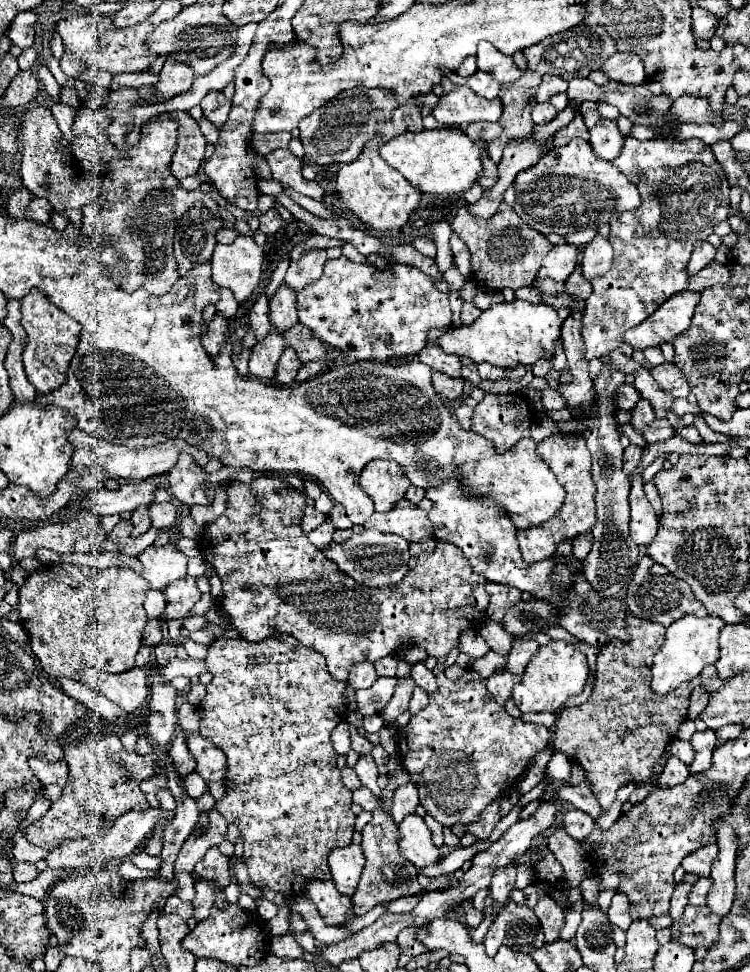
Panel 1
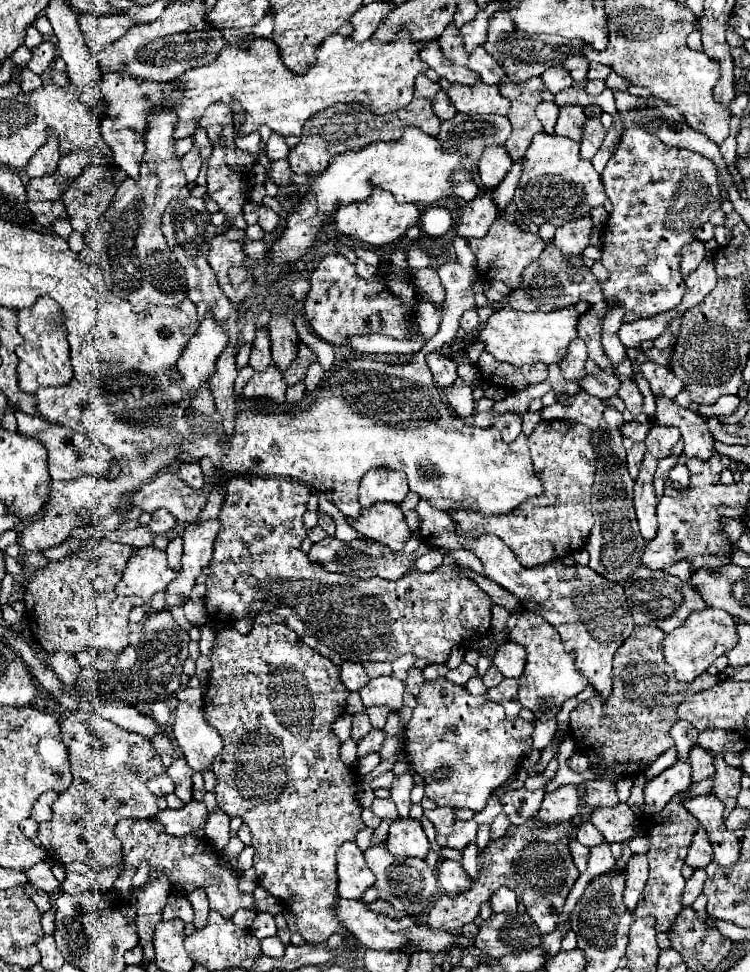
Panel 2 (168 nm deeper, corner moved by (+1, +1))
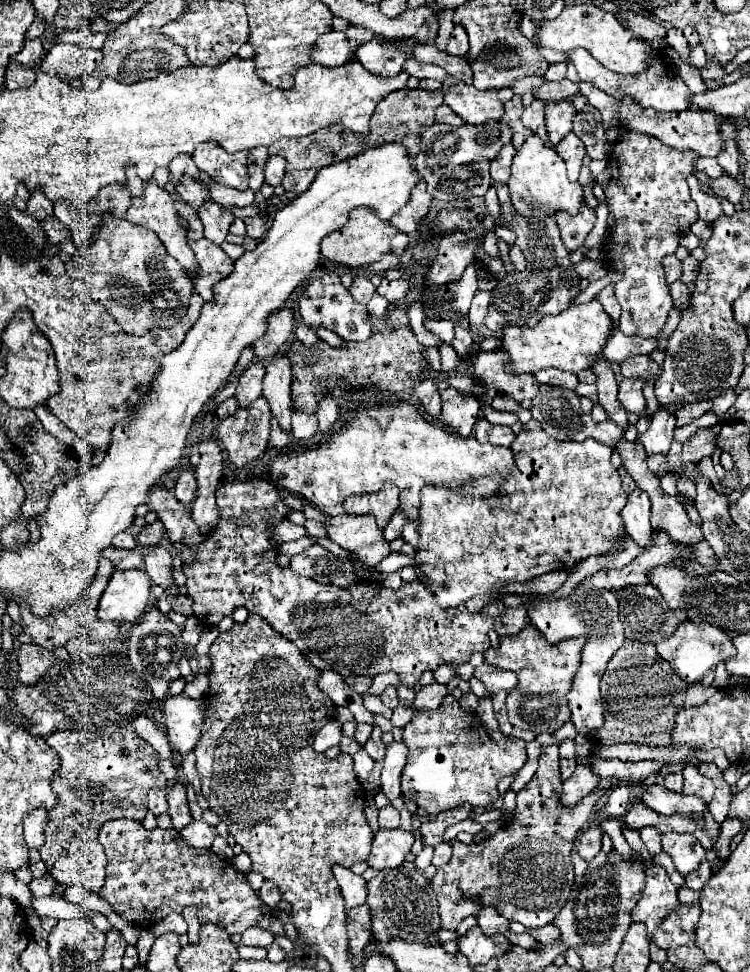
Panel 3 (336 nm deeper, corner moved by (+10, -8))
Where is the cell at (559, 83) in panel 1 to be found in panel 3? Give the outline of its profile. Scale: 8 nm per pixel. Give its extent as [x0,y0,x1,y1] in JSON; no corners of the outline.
[545,63,567,81]

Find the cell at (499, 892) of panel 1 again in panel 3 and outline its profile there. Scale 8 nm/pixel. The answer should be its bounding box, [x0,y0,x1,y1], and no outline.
[477,907,511,935]

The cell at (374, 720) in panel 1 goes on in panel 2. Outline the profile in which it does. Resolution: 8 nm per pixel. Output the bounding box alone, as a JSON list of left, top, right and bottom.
[350,714,372,742]

